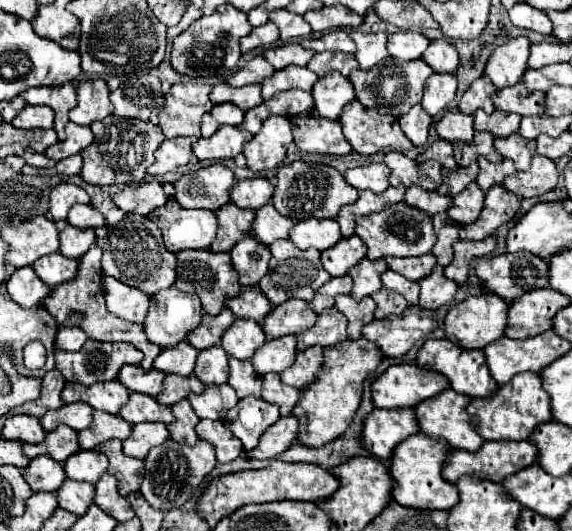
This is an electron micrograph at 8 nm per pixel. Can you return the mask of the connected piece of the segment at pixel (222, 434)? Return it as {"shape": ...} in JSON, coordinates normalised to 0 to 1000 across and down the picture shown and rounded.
{"shape":[[[351,789],[341,804],[341,815],[348,819],[348,827],[365,831],[376,849],[379,849],[379,868],[383,872],[400,872],[407,864],[414,864],[425,853],[425,838],[418,834],[418,827],[400,812],[400,804],[393,804],[390,793],[369,793],[369,789]]]}

